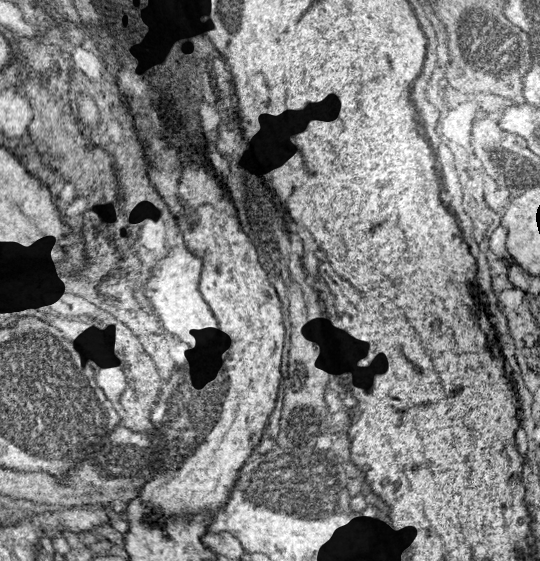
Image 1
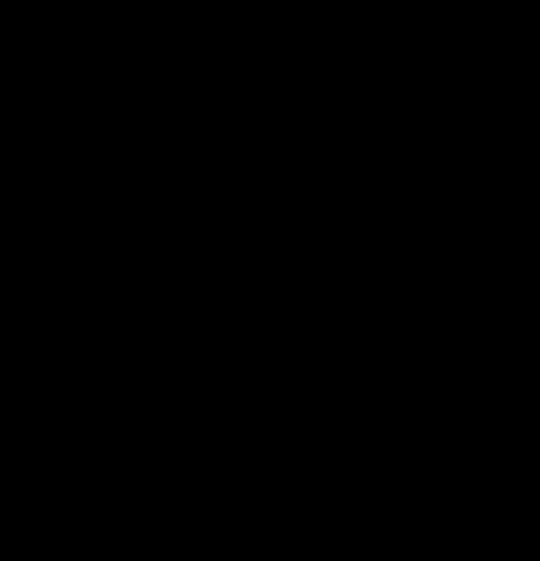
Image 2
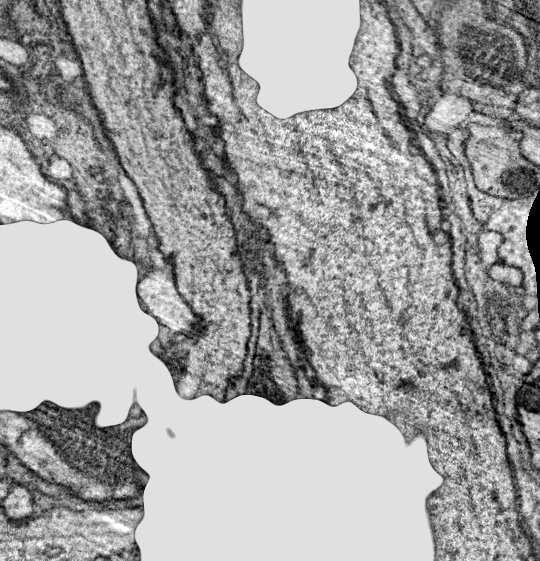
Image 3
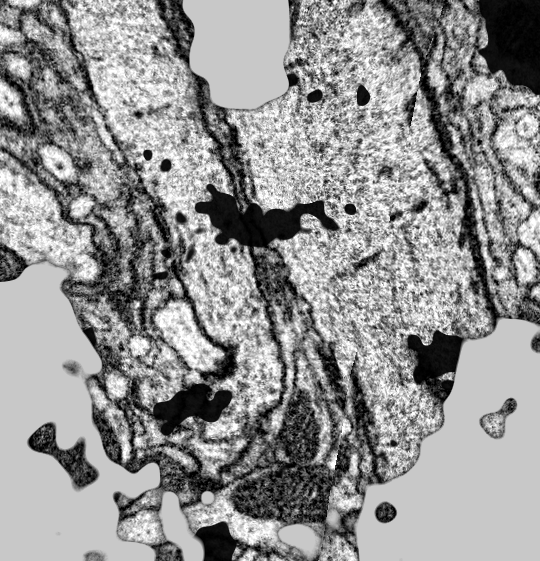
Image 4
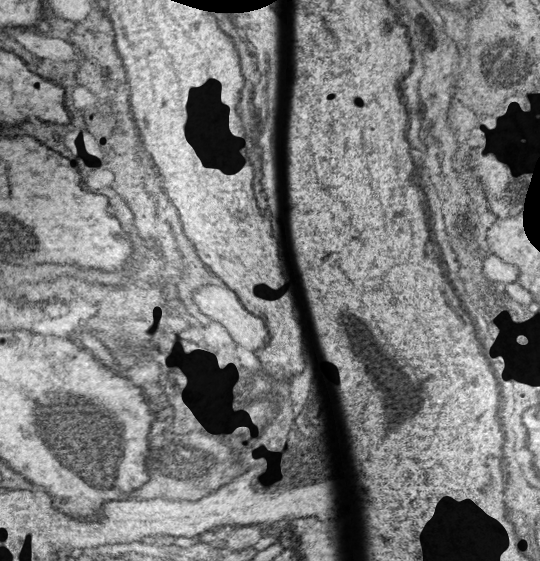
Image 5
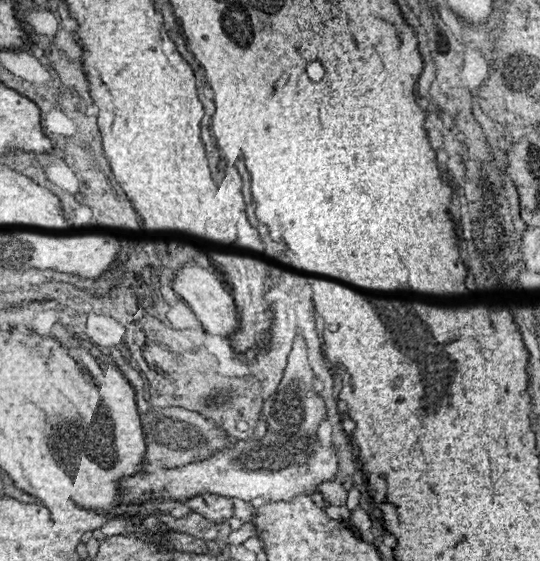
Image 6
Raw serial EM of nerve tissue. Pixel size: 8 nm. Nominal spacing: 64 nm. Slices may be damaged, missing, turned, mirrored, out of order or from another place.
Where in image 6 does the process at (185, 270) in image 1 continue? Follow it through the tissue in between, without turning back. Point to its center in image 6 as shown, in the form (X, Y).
(216, 308)

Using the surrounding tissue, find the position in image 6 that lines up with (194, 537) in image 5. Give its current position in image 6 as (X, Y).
(184, 504)

